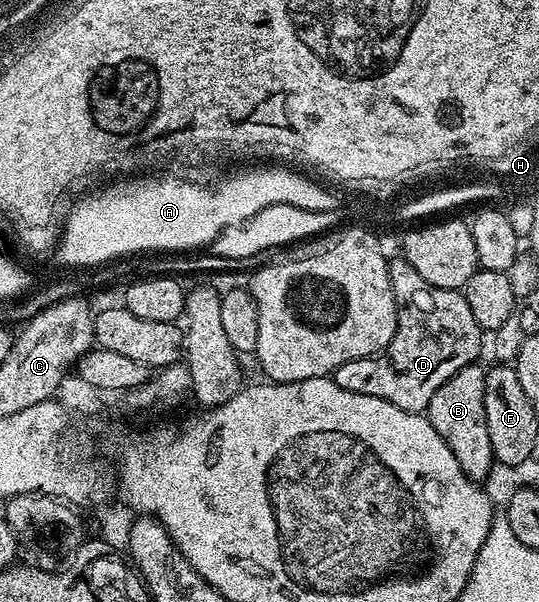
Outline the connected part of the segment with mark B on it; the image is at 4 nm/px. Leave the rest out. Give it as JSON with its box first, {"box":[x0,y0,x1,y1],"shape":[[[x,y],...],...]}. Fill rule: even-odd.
{"box":[426,364,494,484],"shape":[[[473,364],[454,372],[438,392],[430,399],[426,417],[431,426],[446,440],[450,452],[454,452],[454,460],[466,472],[466,476],[473,482],[480,484],[488,477],[494,459],[490,448],[490,431],[486,429],[486,380],[484,379],[485,367]]]}

